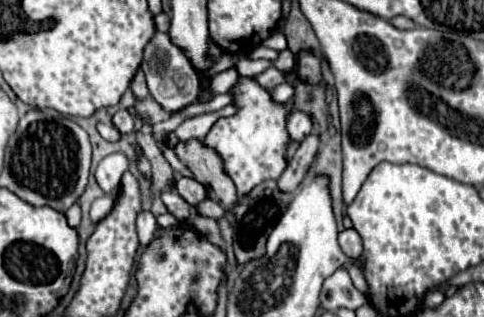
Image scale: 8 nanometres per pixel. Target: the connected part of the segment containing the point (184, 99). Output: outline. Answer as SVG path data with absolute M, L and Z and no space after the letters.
M155 32L155 36L149 40L141 70L145 72L151 96L169 112L175 112L191 104L199 94L199 80L195 80L195 72L191 72L191 64L187 64L187 58L183 56L183 52L179 52L179 48L171 44L169 34L165 32Z

